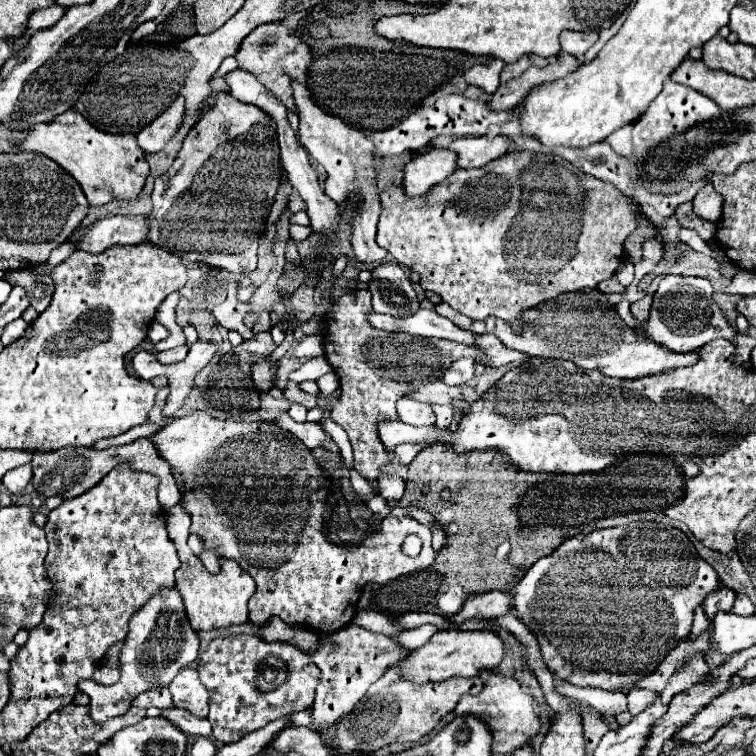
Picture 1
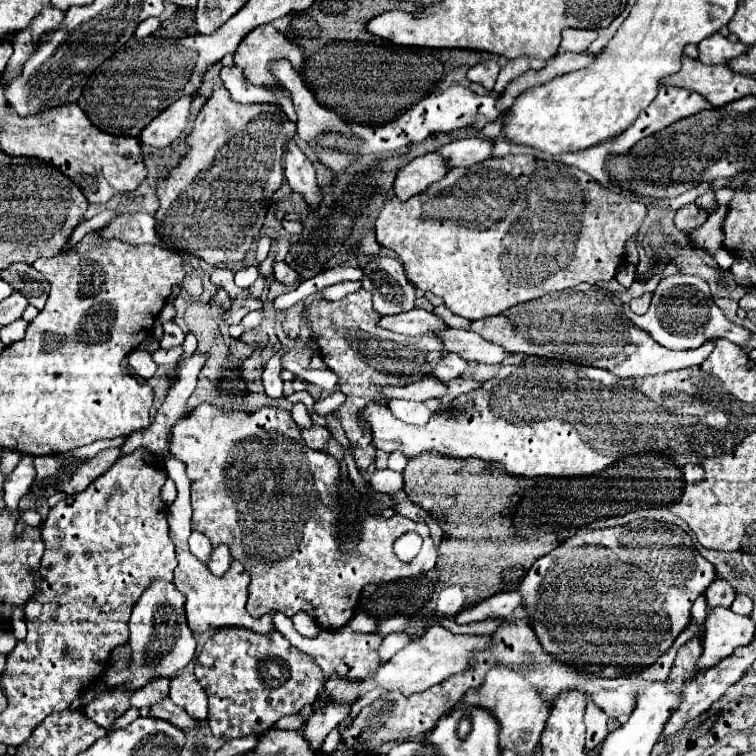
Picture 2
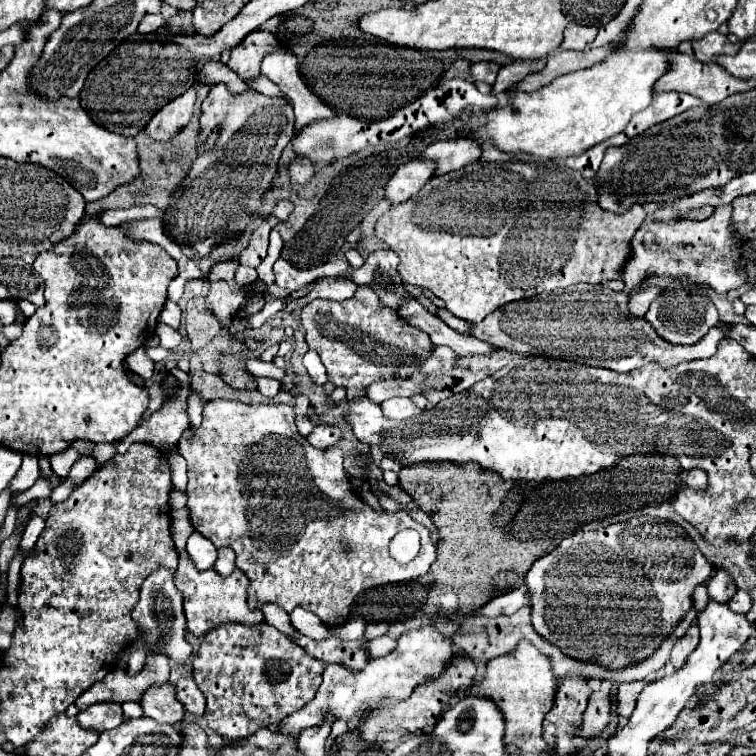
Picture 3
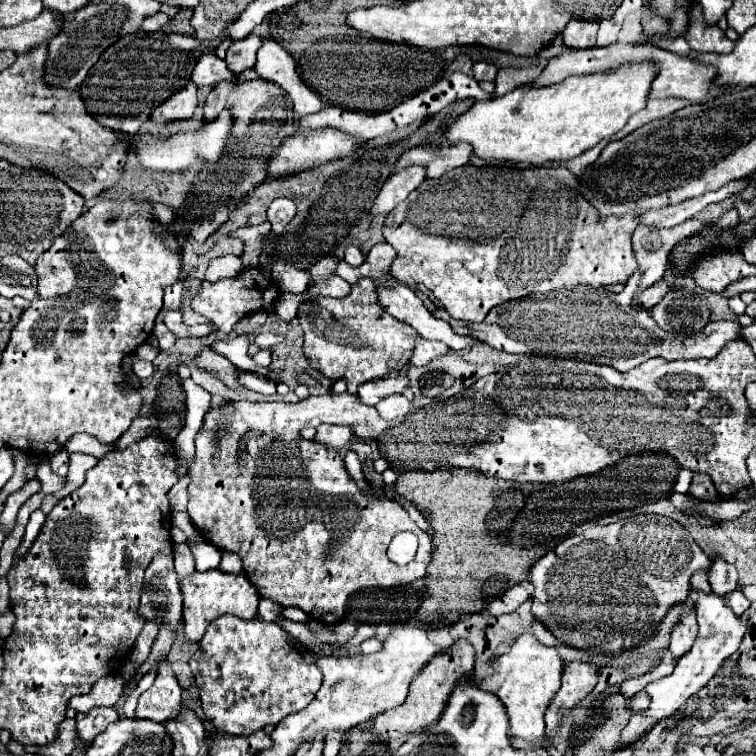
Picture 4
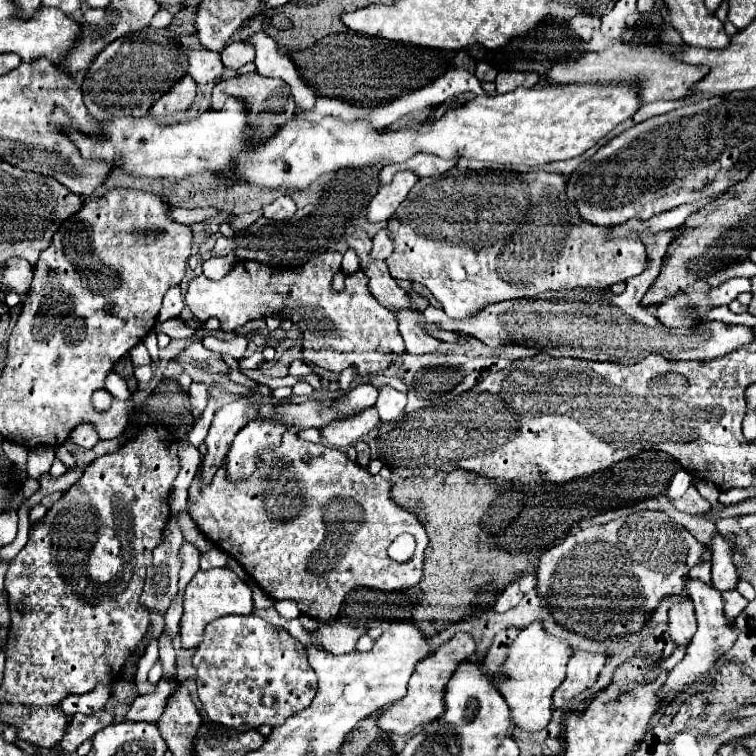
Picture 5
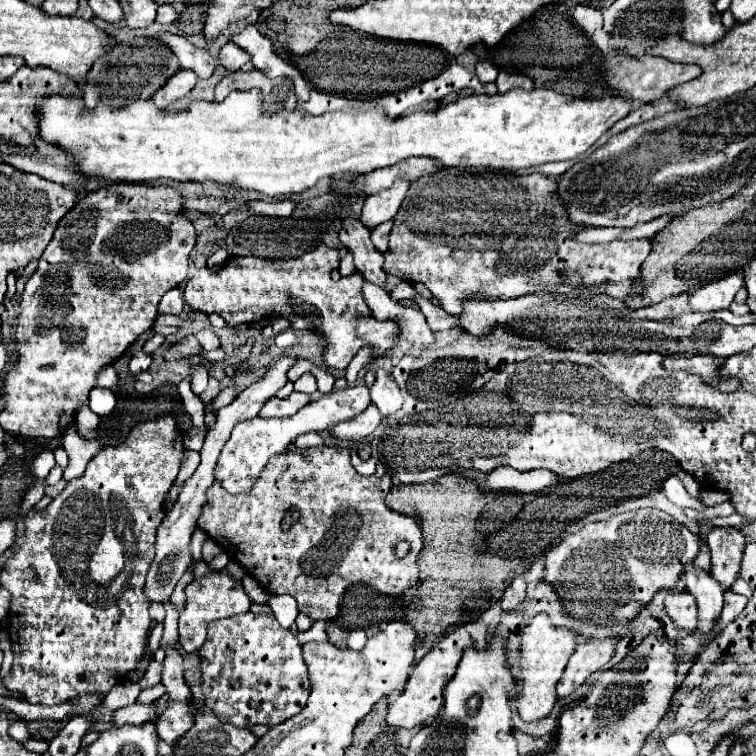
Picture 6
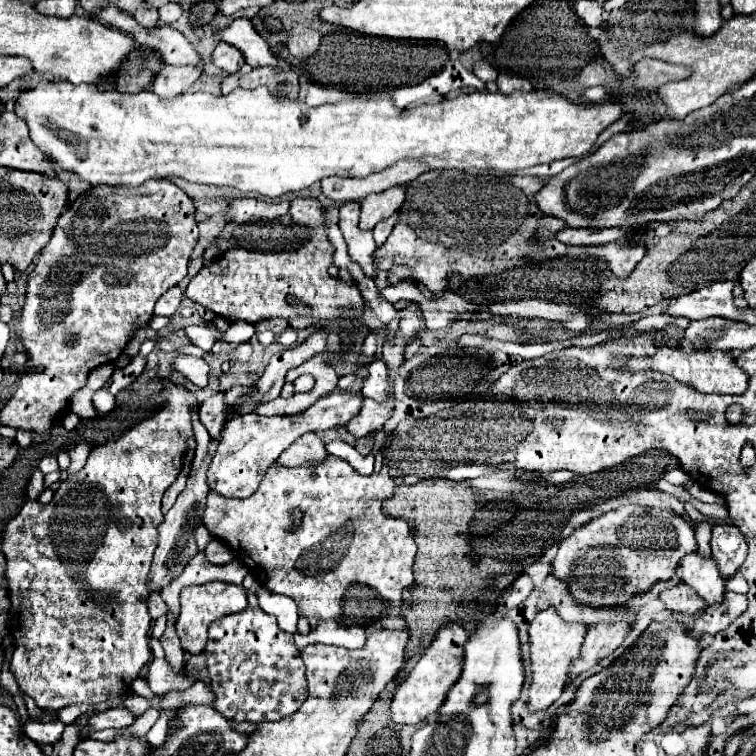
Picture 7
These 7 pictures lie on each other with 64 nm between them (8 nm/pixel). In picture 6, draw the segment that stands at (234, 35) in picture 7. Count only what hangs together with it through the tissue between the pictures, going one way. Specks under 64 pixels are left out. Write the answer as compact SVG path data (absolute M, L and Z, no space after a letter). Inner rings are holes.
M246 24L238 34L234 34L230 38L234 44L238 44L240 48L244 48L248 54L250 54L250 62L266 72L270 78L276 78L276 76L288 76L294 80L294 86L296 86L296 94L300 100L308 100L308 92L310 92L310 84L302 78L302 74L286 64L280 56L276 56L272 52L272 44L268 38L264 38L254 24Z

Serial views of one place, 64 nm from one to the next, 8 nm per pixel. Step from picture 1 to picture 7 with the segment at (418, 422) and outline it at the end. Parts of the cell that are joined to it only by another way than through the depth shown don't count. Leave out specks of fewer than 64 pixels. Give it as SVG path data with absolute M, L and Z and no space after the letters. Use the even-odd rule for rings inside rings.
M376 358L370 364L366 364L368 368L368 376L364 378L364 388L362 394L366 398L374 398L374 400L384 400L386 392L388 392L388 372L386 372L386 364Z

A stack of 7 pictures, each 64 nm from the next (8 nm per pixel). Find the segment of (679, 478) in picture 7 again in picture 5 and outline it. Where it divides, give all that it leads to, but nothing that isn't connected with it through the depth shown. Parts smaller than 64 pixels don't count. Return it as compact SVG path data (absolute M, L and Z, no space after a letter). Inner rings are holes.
M694 480L690 482L688 490L684 492L684 496L678 498L678 500L672 500L672 504L674 504L674 508L678 508L682 512L688 512L688 514L704 514L704 512L708 512L712 508L710 502L704 500L700 496L700 492L696 490L696 482Z

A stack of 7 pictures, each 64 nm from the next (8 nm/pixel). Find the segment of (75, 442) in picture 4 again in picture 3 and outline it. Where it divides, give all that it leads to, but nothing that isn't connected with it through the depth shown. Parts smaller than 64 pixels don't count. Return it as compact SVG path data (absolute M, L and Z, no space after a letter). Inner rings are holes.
M90 444L92 446L92 450L94 450L94 460L98 462L98 464L104 464L104 462L108 462L114 454L116 454L116 448L114 448L114 444Z

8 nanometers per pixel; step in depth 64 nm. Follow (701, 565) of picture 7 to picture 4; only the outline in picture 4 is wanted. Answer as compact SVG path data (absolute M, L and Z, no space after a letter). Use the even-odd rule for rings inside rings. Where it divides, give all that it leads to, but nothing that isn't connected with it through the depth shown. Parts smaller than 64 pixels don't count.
M692 590L694 598L696 598L696 614L698 614L698 626L700 632L696 636L694 646L690 648L690 652L686 652L674 672L666 678L660 678L652 684L648 684L644 690L650 694L652 702L648 706L646 712L632 716L628 728L622 732L624 742L636 742L638 738L642 738L652 726L658 724L658 720L672 716L676 710L680 710L680 706L686 702L686 698L690 698L692 694L696 694L702 686L706 686L706 682L716 674L716 670L722 666L722 662L734 654L740 646L740 640L746 632L746 626L738 620L738 616L734 616L734 612L730 612L730 608L724 604L724 600L720 596L716 596L714 592L702 592L702 590Z

